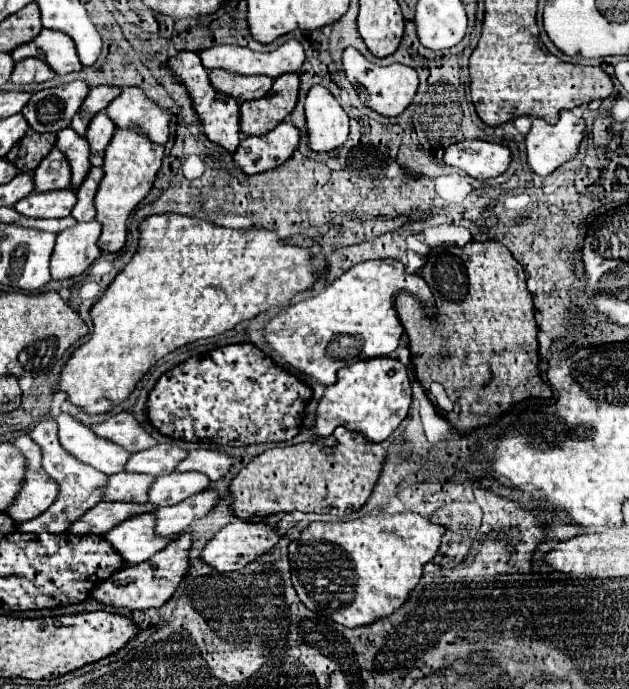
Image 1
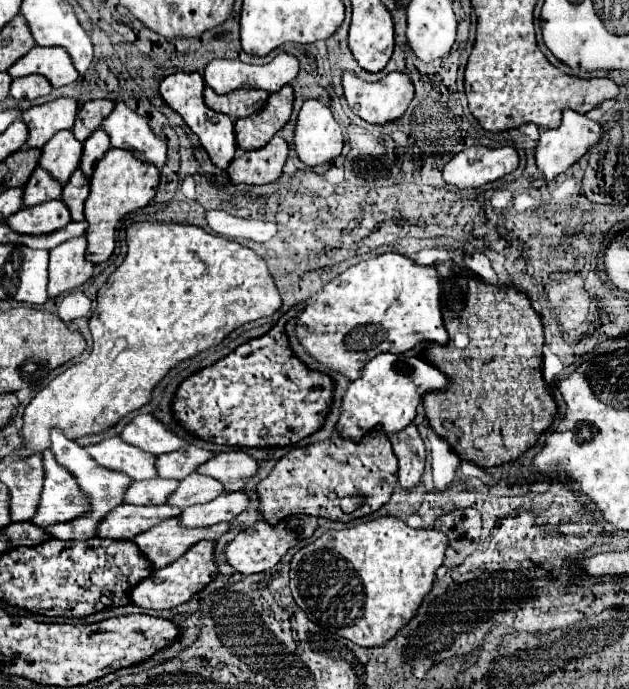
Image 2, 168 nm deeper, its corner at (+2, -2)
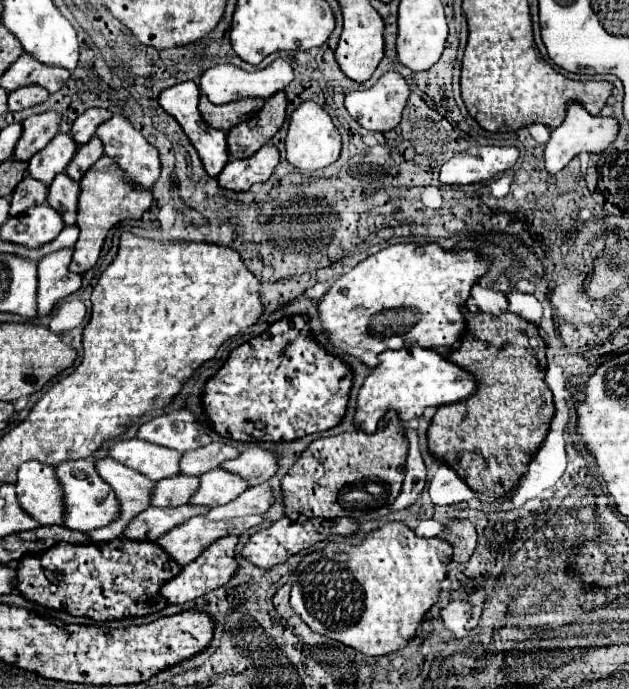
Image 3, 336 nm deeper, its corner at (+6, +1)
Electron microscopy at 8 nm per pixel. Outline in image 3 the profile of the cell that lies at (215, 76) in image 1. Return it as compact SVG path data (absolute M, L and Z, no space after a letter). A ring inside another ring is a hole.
M205 95L199 99L199 111L209 127L229 131L235 125L247 121L249 117L255 117L261 109L261 99L249 99L249 101L233 101L229 105L213 105Z

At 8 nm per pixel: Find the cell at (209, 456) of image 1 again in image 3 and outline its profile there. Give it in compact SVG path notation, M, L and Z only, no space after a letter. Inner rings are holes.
M253 445L251 449L243 451L241 457L225 461L225 465L221 465L221 467L229 469L231 473L237 473L237 475L245 477L245 481L249 481L249 485L253 487L253 485L269 481L277 473L279 455Z

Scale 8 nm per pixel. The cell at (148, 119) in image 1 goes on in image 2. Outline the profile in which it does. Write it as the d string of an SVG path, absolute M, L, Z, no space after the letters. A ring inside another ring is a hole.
M117 102L113 112L103 120L101 128L109 134L113 148L125 148L127 144L135 154L143 160L153 162L157 168L165 164L167 146L165 142L151 130L145 116L139 116L125 102Z

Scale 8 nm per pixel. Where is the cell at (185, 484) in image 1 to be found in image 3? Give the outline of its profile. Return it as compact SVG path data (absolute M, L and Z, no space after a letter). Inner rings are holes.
M215 469L201 475L201 485L191 497L191 503L207 507L227 505L229 501L237 499L245 489L249 489L249 485L241 475L229 473L225 469Z

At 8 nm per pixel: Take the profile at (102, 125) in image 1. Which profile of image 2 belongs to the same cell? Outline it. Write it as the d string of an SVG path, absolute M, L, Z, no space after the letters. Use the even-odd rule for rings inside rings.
M97 128L85 142L83 142L83 158L81 158L81 170L85 172L87 178L91 178L97 162L101 160L101 156L105 156L105 152L111 148L109 144L109 136L103 128Z

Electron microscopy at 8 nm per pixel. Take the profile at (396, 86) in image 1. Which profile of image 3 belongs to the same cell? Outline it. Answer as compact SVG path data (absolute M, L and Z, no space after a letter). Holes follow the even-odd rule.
M385 73L371 89L345 97L349 115L369 131L391 131L399 125L409 97L409 85L399 73Z

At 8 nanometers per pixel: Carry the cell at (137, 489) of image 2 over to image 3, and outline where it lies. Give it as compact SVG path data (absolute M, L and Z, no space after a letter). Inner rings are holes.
M189 475L161 479L161 481L157 481L151 503L157 507L187 505L191 495L197 491L197 485L199 485L199 477L189 477Z

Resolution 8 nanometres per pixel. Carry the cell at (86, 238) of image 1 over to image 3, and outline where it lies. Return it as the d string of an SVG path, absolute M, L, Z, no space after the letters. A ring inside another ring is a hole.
M61 249L37 263L37 317L45 317L53 307L81 287L81 275L69 271L73 251Z

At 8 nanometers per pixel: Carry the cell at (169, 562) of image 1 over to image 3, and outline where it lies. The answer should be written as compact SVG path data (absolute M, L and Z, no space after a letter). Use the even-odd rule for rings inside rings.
M223 537L221 541L215 541L209 549L205 549L205 553L197 561L185 565L177 577L173 577L171 581L167 581L161 587L161 593L169 599L169 603L181 605L181 603L195 601L197 597L201 597L201 595L205 595L209 591L215 591L219 587L223 587L235 575L235 571L239 569L239 563L235 559L237 541L239 541L239 537Z

